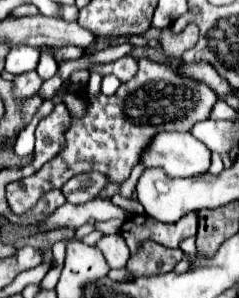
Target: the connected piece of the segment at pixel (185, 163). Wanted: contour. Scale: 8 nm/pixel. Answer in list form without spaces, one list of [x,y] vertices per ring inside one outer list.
[[[158,133],[142,151],[144,167],[160,167],[168,177],[192,177],[210,167],[210,149],[190,133]]]

